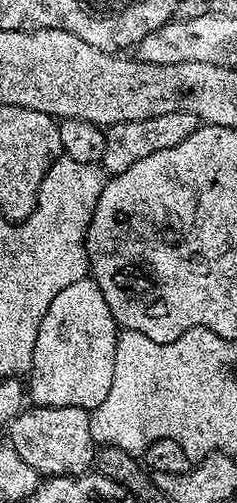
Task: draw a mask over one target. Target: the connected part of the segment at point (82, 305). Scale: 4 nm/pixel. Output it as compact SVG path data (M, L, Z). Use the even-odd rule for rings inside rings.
M88 276L61 288L61 292L53 296L53 304L49 304L49 312L45 312L41 328L37 328L37 344L33 344L29 371L30 401L36 406L81 408L88 412L95 410L97 404L103 403L105 396L109 396L109 388L113 385L113 360L119 331L113 312L109 312L109 304L105 304L105 296L94 278Z

